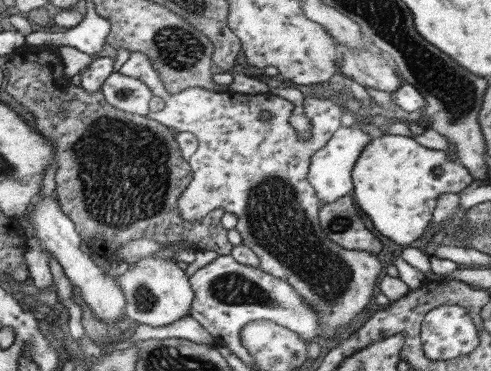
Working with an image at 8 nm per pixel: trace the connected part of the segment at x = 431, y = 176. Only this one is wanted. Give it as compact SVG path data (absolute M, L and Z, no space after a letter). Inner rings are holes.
M381 135L372 138L359 154L355 168L352 169L352 193L355 198L359 198L359 206L371 220L375 231L379 231L385 238L401 247L408 247L409 243L417 240L429 225L437 197L448 192L457 193L473 179L474 176L470 175L467 169L462 169L457 163L445 159L442 146L436 149L426 148L411 137Z

